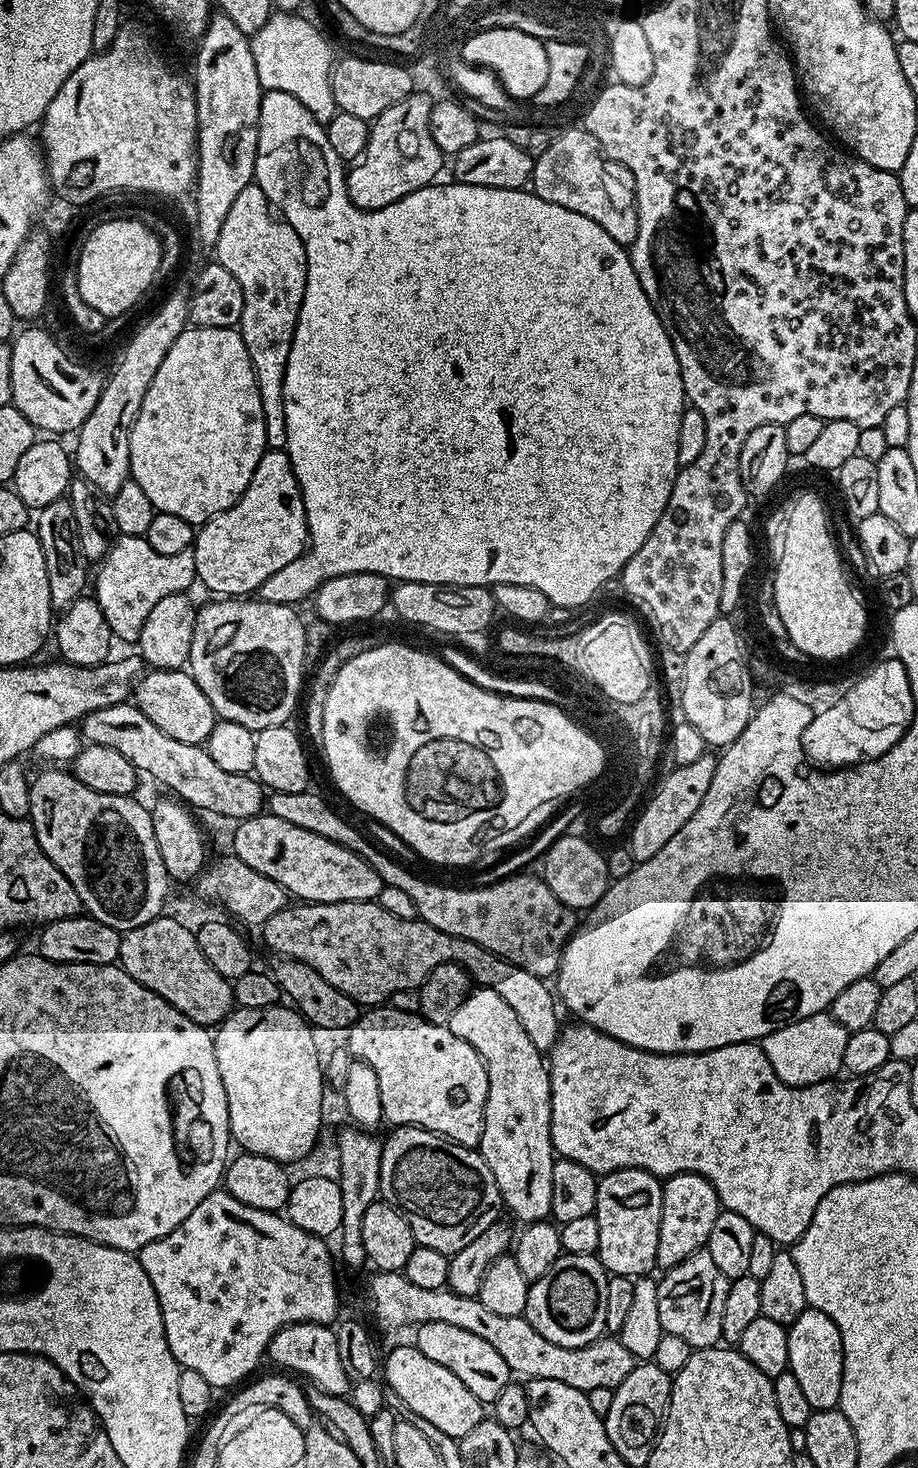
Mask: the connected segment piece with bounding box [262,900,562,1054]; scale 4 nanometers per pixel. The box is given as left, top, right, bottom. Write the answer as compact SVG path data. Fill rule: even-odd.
M355 900L354 902L334 902L333 904L313 904L311 902L292 902L287 908L278 910L278 914L270 914L270 918L262 926L264 932L264 944L275 955L280 958L297 960L298 962L306 962L306 966L314 966L314 970L318 970L318 974L322 974L322 978L326 978L326 982L330 982L330 986L334 986L338 990L342 990L342 994L350 994L350 998L354 998L356 1003L361 1006L380 1006L391 998L395 992L408 992L419 989L422 981L430 974L430 970L434 970L434 966L442 966L443 964L458 964L465 972L468 973L473 985L485 988L486 990L494 990L494 994L500 995L511 1008L514 1009L515 1016L518 1017L518 1023L522 1025L522 1030L526 1030L530 1042L534 1042L534 1046L541 1054L551 1053L552 1047L556 1045L556 1039L560 1037L560 1029L562 1021L556 1017L556 1008L558 1009L558 1000L554 995L553 989L550 987L549 981L543 976L535 976L530 974L530 970L522 970L522 966L514 966L514 962L510 962L506 958L502 958L498 954L494 954L490 950L486 950L482 946L478 946L478 942L470 942L466 938L458 938L454 934L446 934L442 930L434 930L434 926L430 926L422 919L407 920L406 918L394 918L394 914L382 910L382 906L370 900Z

